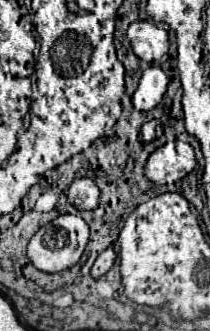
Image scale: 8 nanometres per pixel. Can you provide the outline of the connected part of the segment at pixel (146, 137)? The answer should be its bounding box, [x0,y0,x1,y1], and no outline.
[140,119,158,143]

